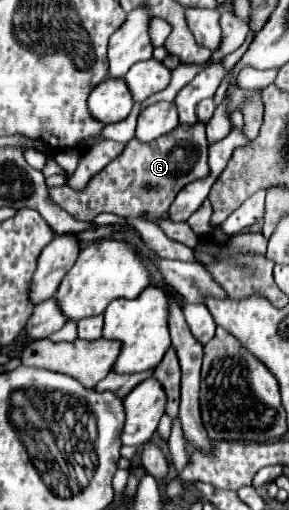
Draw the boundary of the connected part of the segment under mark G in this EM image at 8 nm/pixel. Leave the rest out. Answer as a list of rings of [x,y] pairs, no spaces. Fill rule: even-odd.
[[[201,121],[187,127],[177,127],[173,133],[153,141],[153,145],[141,145],[137,139],[131,139],[121,157],[111,161],[93,181],[89,181],[85,191],[73,191],[63,185],[49,189],[49,195],[61,209],[81,221],[91,221],[99,213],[115,213],[131,219],[169,219],[169,207],[183,185],[209,173],[207,149],[205,125]]]

